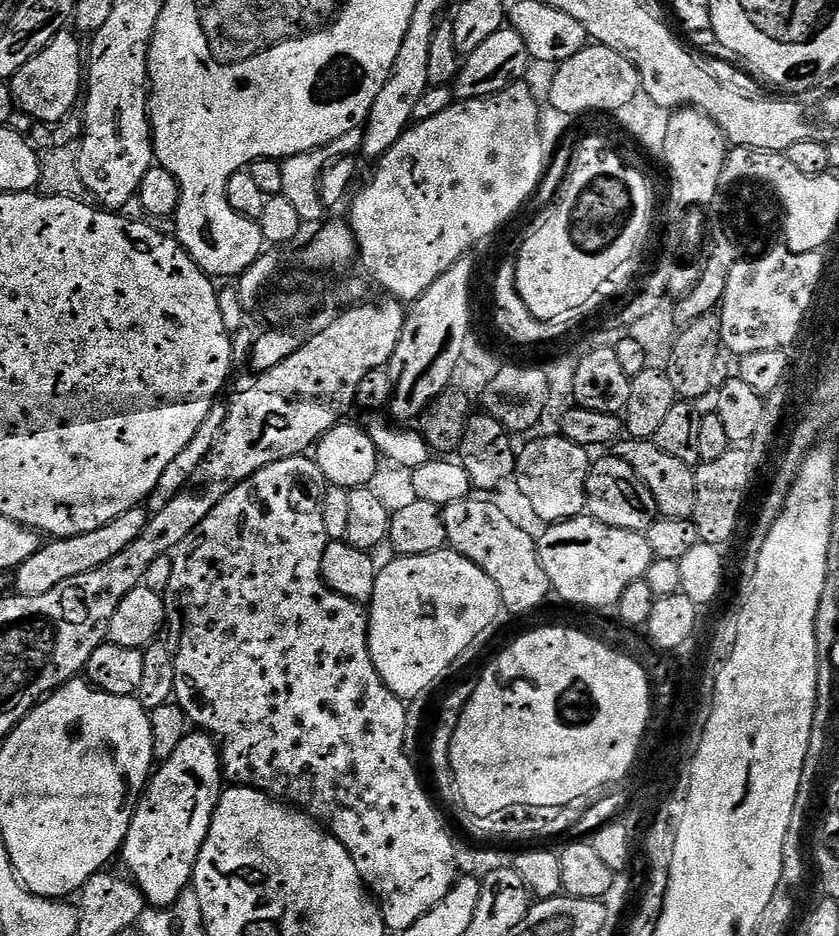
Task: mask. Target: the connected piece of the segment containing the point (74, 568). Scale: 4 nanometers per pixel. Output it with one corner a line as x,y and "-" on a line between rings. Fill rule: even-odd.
144,506
131,508
126,510
126,514
114,518
114,522
110,522
106,526
98,526
98,530
90,530
86,534
77,536
62,536
45,543
36,551
34,558
22,562
22,566
15,569
15,591
22,596
50,594
50,590
54,590
54,586
62,586
62,582
66,582
70,578
78,578
78,574
86,574
106,562
110,562
110,558
122,554
122,550
126,550
126,546
134,543
148,529
150,512
147,512
146,509
147,507

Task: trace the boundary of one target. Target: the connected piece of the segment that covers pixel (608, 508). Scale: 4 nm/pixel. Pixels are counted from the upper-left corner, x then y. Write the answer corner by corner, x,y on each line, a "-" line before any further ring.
615,454
591,461
586,478
586,498
587,515
618,530
647,533
648,527
660,516
658,502
654,500
654,494
650,494
650,486
646,486
646,482
634,474
634,466

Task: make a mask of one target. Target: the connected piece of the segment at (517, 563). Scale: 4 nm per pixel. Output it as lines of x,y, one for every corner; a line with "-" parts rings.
469,498
443,505
448,544
451,551
462,554
470,562
477,564
486,574
490,574
490,578
500,591
500,603
505,613
513,612
516,616
524,616
527,612
534,611
552,592
552,583
540,561
537,537
531,536
522,525
515,524
498,505
491,504
488,498
476,499

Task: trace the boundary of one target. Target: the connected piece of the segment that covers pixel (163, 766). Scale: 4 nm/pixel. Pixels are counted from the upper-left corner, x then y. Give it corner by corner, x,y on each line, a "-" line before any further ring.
203,730
189,731
188,737
179,744
178,750
174,750
174,754
170,754
170,758
163,761
151,773
148,787
144,790
130,830
124,839
122,857
124,856
124,864
128,867
127,875
140,887
145,901
153,909
171,908
193,883
196,875
196,859
199,858
208,831
212,828
212,819
225,784
221,745
217,737

